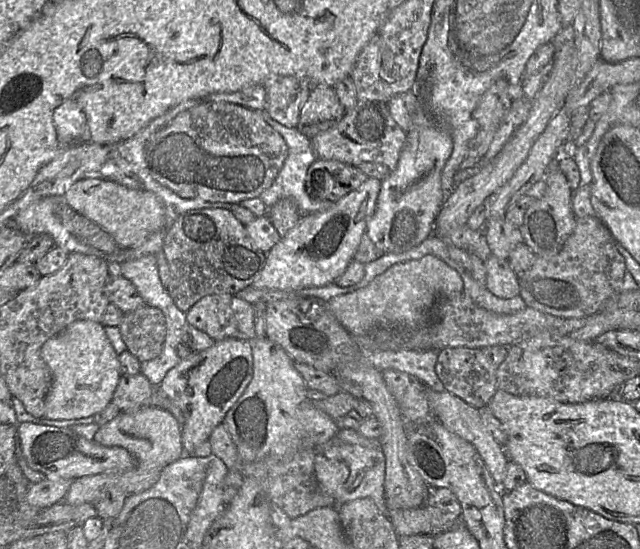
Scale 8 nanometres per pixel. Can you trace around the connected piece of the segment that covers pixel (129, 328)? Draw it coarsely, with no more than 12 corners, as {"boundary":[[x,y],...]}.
{"boundary":[[160,309],[127,312],[118,328],[140,362],[161,353],[166,325]]}

